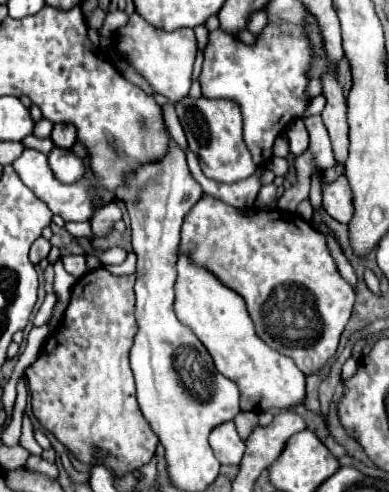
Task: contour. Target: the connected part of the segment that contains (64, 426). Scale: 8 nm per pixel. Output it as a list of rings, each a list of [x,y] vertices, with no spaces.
[[[105,267],[89,271],[73,287],[73,297],[65,313],[65,323],[61,333],[49,337],[45,343],[45,353],[25,371],[27,385],[33,395],[33,415],[51,431],[77,459],[91,463],[93,449],[101,447],[109,453],[105,465],[113,469],[115,475],[125,471],[137,471],[145,465],[157,449],[157,435],[145,421],[143,413],[137,409],[137,397],[133,389],[133,371],[129,367],[129,349],[137,333],[135,323],[135,295],[133,295],[135,275],[111,275]]]

